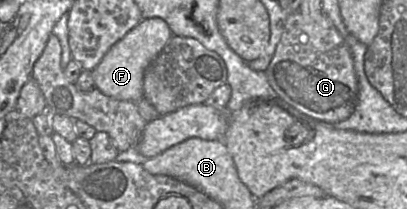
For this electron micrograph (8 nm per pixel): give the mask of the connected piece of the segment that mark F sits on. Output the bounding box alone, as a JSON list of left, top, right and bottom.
[92,18,172,104]

